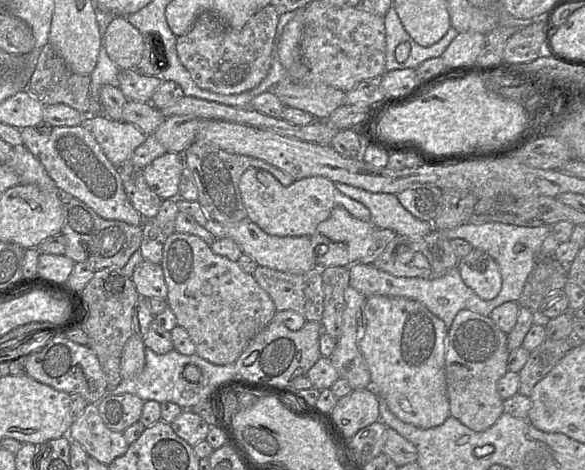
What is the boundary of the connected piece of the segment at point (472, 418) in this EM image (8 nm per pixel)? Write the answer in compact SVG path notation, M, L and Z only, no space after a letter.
M470 310L459 311L448 329L445 375L450 415L475 432L491 427L504 413L497 383L508 371L507 334L490 317Z

